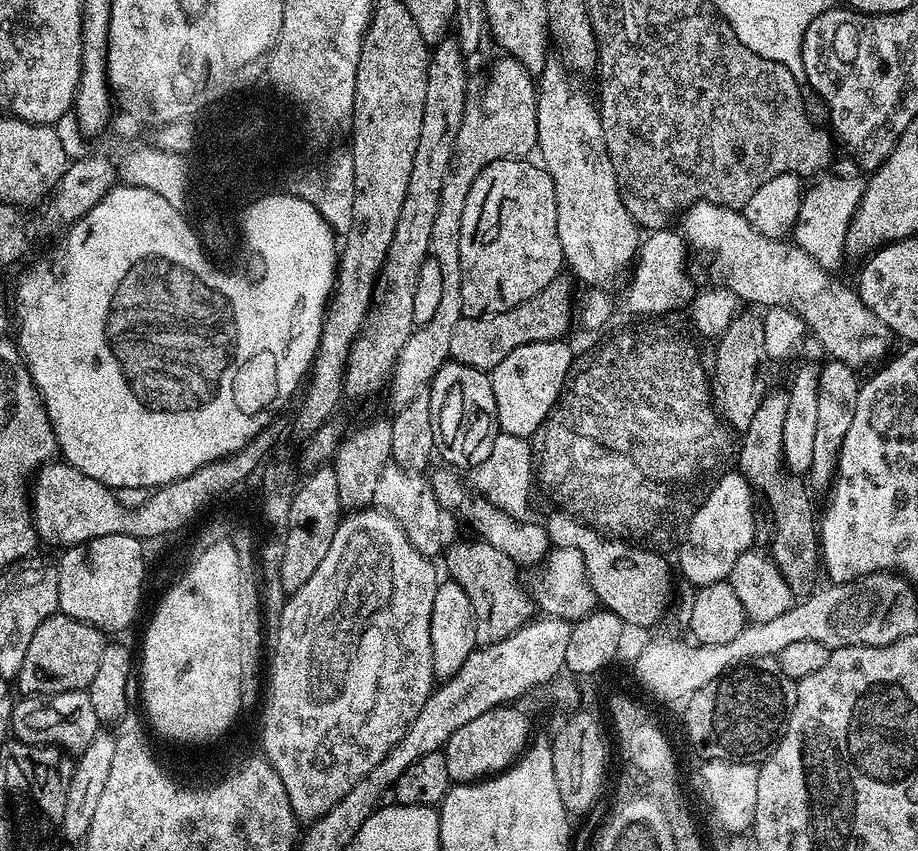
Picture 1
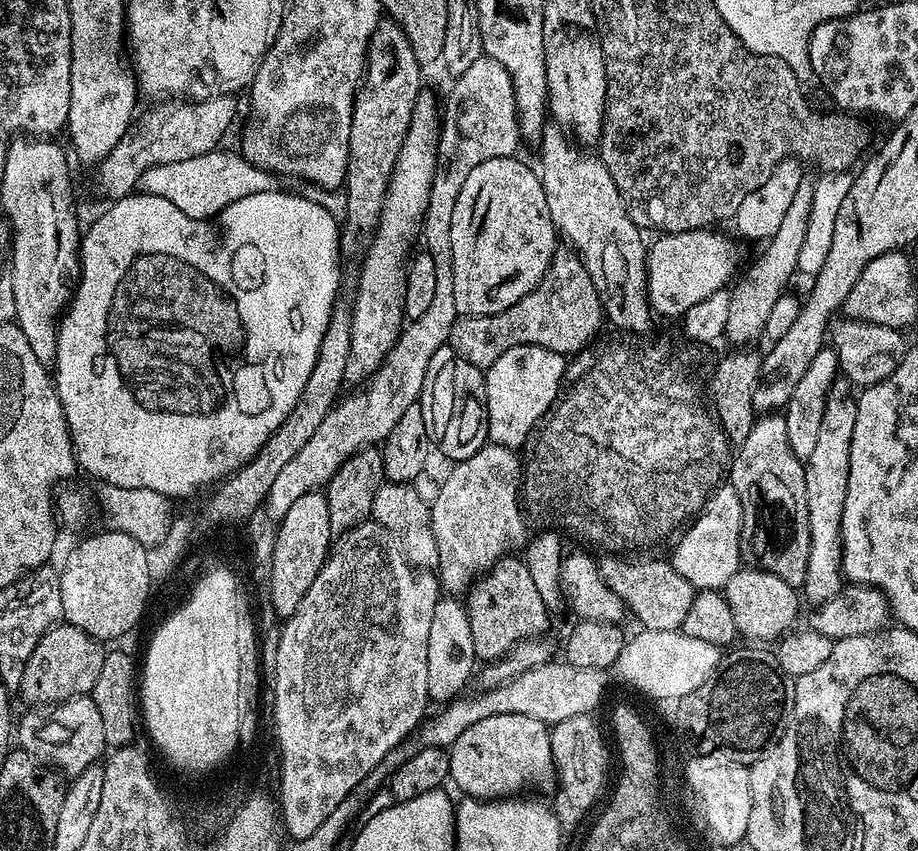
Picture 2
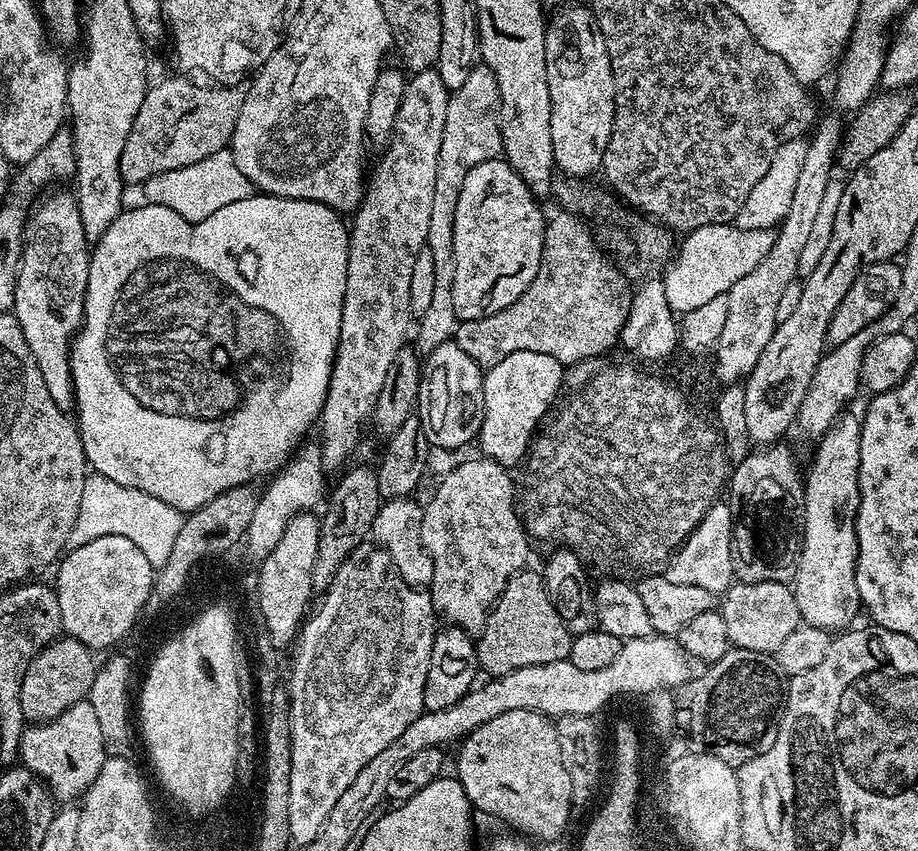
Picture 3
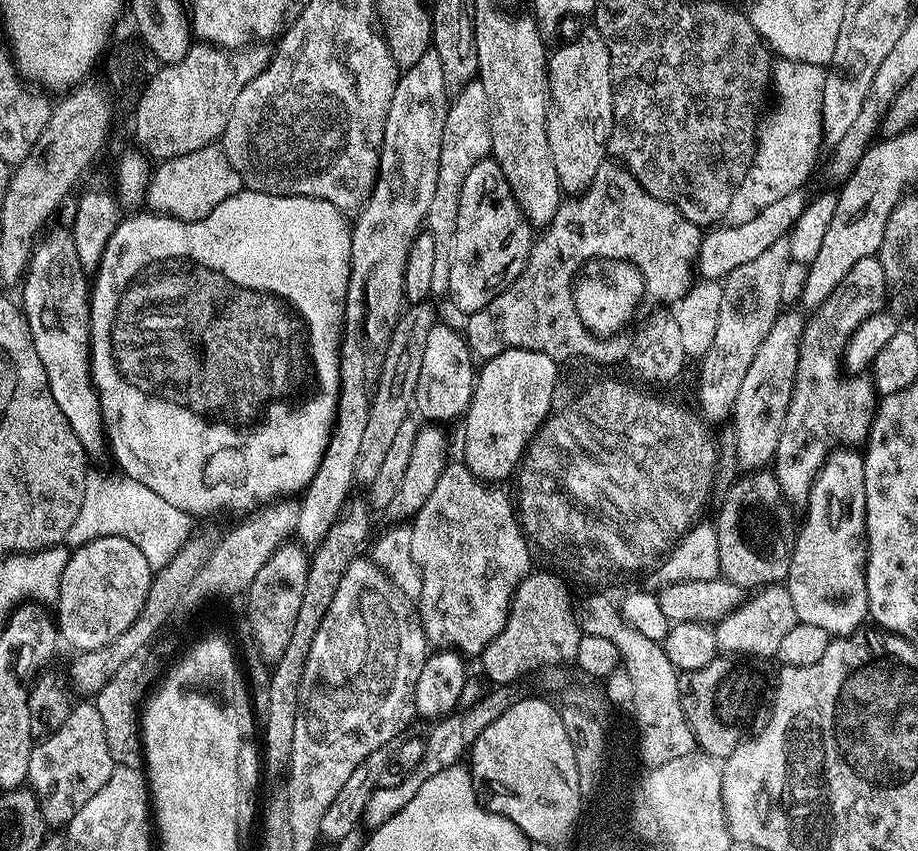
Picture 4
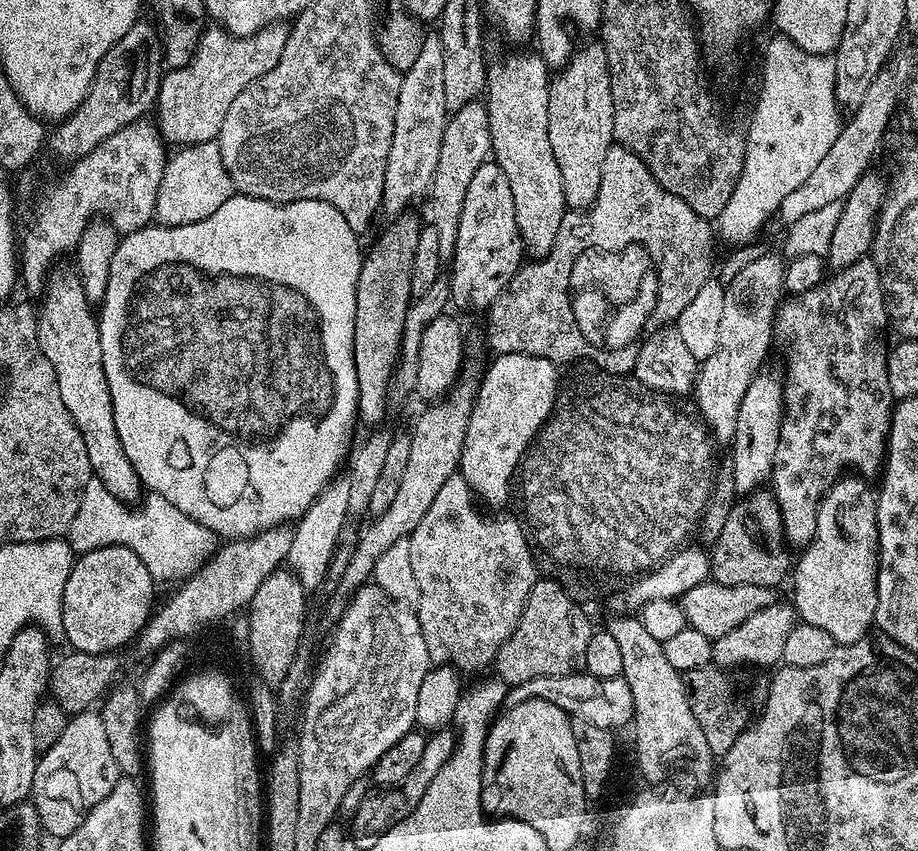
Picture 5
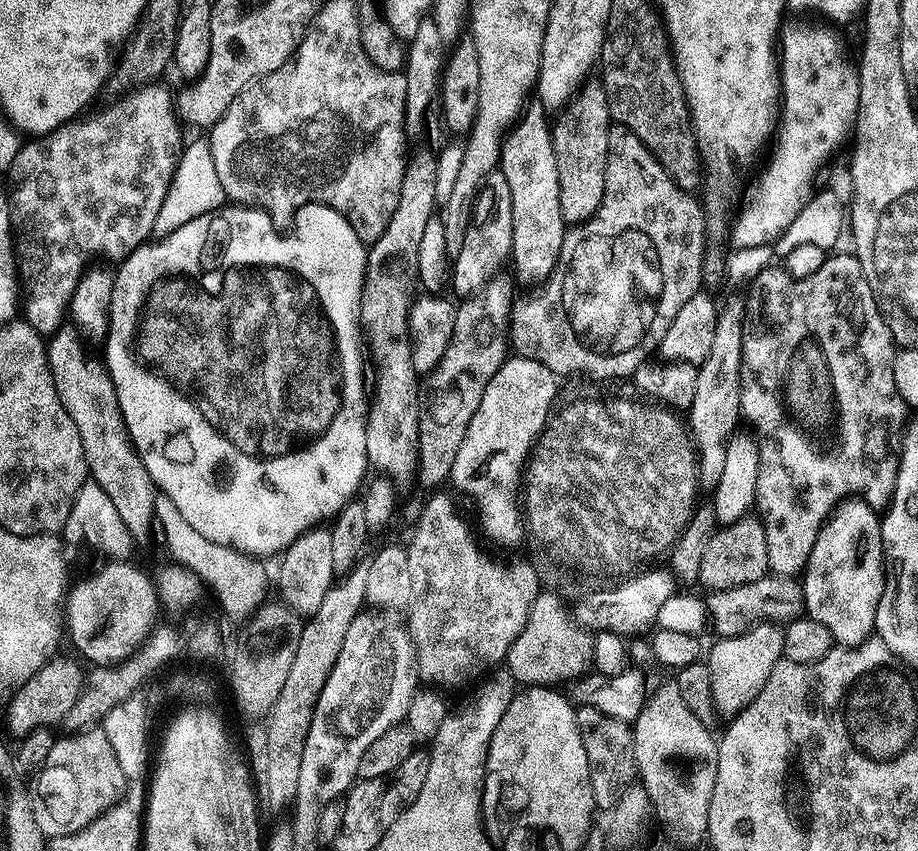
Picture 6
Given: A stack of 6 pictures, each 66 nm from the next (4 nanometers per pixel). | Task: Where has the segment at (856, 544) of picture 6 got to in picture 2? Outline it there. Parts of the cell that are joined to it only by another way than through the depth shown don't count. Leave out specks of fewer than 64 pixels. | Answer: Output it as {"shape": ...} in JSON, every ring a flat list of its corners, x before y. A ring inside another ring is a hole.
{"shape":[[836,379,824,401,826,410,822,410,822,426,818,426,818,439,814,451,804,465,806,506,810,514,810,562,806,562,802,596,812,606,825,604,830,598,837,596,846,584,842,571,840,526,850,476,850,438,854,438,854,418,858,418,854,388,847,379]]}

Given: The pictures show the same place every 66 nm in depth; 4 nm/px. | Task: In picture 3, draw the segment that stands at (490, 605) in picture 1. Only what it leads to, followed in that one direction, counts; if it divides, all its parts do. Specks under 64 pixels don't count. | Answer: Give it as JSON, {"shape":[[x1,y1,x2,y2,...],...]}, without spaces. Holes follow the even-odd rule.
{"shape":[[521,570,506,582,493,604,484,629,475,637,476,662,481,673,495,678,510,674,519,667,567,660,572,645,573,629,561,609,548,597,544,577,538,571]]}

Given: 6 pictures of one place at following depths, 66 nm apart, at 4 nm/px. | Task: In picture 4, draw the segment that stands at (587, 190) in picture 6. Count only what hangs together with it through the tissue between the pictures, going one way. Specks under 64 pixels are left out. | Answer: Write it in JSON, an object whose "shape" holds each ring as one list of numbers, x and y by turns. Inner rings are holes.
{"shape":[[588,26,576,40,562,45,554,54,549,55,547,82,547,142,550,145,550,158,554,158,554,170,558,170,560,191,564,194,583,194,590,182,594,182,598,166,606,162,609,155,608,142,613,130,613,86,609,47,594,26]]}

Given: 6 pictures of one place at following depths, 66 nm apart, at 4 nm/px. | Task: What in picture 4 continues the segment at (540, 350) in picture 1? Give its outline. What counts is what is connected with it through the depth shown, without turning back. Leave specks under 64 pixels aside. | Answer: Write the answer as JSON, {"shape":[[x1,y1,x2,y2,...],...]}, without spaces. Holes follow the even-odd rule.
{"shape":[[506,350,494,358,483,361,476,377,476,386,472,389,472,401,468,411,462,417,464,424,464,456,463,463,475,474,478,479,485,482,504,482,508,475,517,471,518,465,524,458,524,451,532,441,536,431,540,429,536,421,544,415,548,407,549,393,552,390,553,368,545,355,534,350]]}

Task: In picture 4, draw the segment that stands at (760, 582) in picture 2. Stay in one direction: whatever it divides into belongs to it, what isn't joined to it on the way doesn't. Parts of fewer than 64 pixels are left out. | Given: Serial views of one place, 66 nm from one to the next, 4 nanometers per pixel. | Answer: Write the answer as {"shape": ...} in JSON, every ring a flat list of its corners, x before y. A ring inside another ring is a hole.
{"shape":[[770,584,753,591,752,596,738,605,730,615,715,625,716,647,721,653,753,658,772,658,776,656,778,646,782,646,782,637,798,622,794,602,787,587]]}

